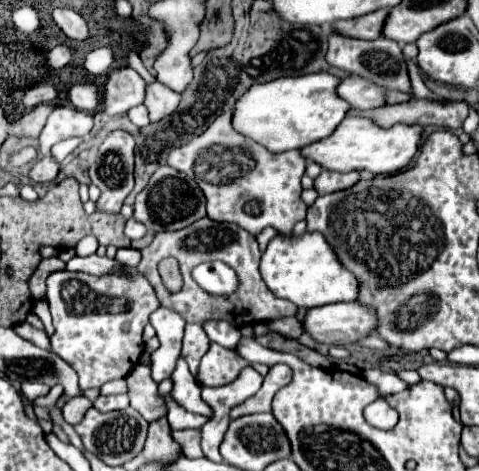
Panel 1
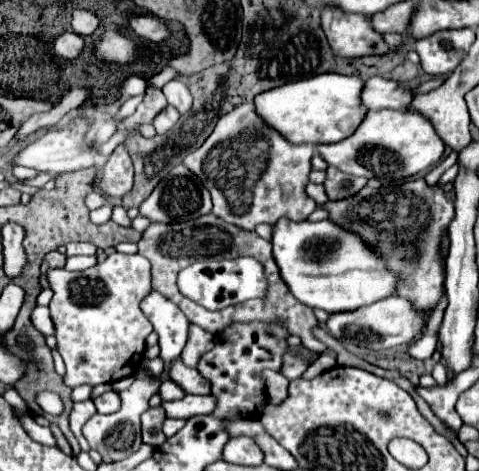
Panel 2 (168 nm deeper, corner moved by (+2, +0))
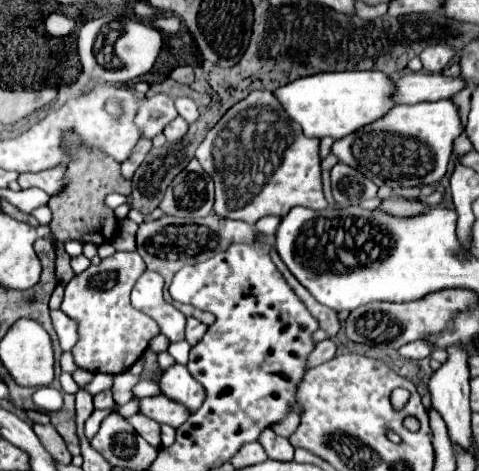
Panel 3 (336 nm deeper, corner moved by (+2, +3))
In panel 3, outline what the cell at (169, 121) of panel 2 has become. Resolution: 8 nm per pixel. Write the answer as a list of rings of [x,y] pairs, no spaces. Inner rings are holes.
[[[178,116],[164,128],[164,136],[168,138],[168,142],[178,142],[180,138],[184,138],[186,130],[188,130],[188,124]]]

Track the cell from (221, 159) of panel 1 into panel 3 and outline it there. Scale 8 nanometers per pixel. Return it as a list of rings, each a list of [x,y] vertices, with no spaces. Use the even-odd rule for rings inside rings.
[[[250,92],[218,120],[196,150],[196,160],[216,184],[214,212],[256,224],[262,216],[286,216],[294,206],[324,210],[328,204],[322,194],[318,142],[302,134],[272,92]]]

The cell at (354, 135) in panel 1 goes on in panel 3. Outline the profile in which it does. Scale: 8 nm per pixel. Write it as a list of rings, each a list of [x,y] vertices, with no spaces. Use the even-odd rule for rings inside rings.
[[[450,100],[418,102],[418,104],[396,104],[388,114],[376,122],[348,134],[344,140],[332,144],[332,154],[362,174],[366,174],[378,186],[388,184],[392,188],[436,184],[450,162],[452,142],[460,136],[462,126],[458,110]]]

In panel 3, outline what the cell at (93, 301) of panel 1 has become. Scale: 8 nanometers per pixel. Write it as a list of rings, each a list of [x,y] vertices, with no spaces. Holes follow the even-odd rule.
[[[116,252],[110,258],[104,258],[98,266],[88,266],[84,272],[76,274],[66,284],[60,310],[78,324],[78,342],[72,348],[72,356],[74,356],[74,364],[80,370],[88,370],[94,374],[102,372],[112,376],[128,372],[134,366],[134,362],[140,360],[140,356],[148,348],[148,342],[160,332],[158,324],[150,316],[142,314],[130,304],[130,292],[144,272],[146,272],[146,264],[138,252]]]

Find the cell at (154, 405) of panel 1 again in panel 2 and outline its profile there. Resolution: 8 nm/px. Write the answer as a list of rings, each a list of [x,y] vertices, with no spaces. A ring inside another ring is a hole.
[[[162,407],[148,409],[142,415],[142,441],[146,445],[152,445],[156,449],[156,447],[160,447],[166,441],[164,433],[162,433],[164,419],[166,419],[166,415],[164,415],[164,409]]]

